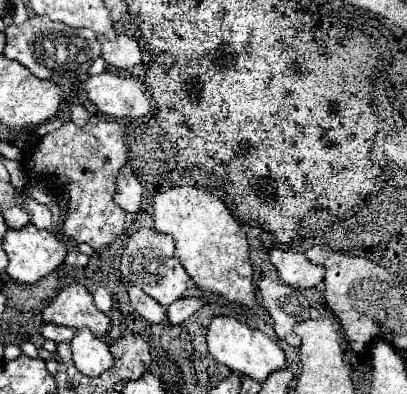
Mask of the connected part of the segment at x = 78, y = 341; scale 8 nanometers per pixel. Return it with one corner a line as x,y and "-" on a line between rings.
89,329
77,331
77,335
71,339
71,349
75,367
83,375
95,377
115,365
115,357
111,355
109,345
103,339
95,337

